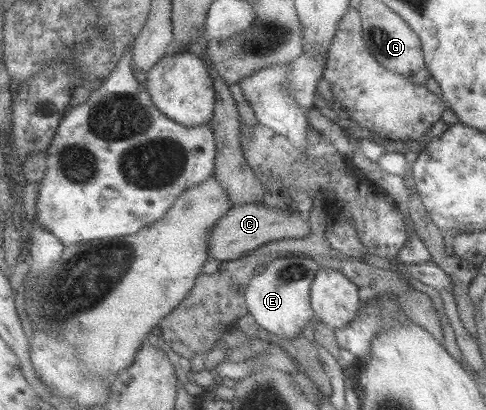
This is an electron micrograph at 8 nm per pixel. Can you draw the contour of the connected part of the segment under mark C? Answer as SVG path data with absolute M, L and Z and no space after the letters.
M243 203L231 206L209 230L207 254L220 262L241 258L256 247L276 239L300 238L310 233L307 216L293 209L275 209L263 204Z

